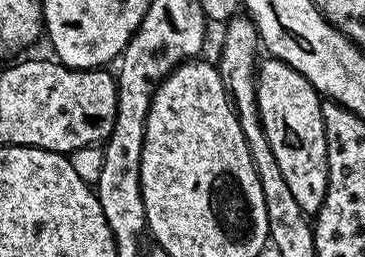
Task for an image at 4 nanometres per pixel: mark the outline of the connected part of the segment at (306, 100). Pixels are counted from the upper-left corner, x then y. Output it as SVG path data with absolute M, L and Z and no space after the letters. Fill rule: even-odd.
M265 59L256 70L258 115L292 198L306 215L320 211L327 191L327 139L323 135L322 98L287 63Z

